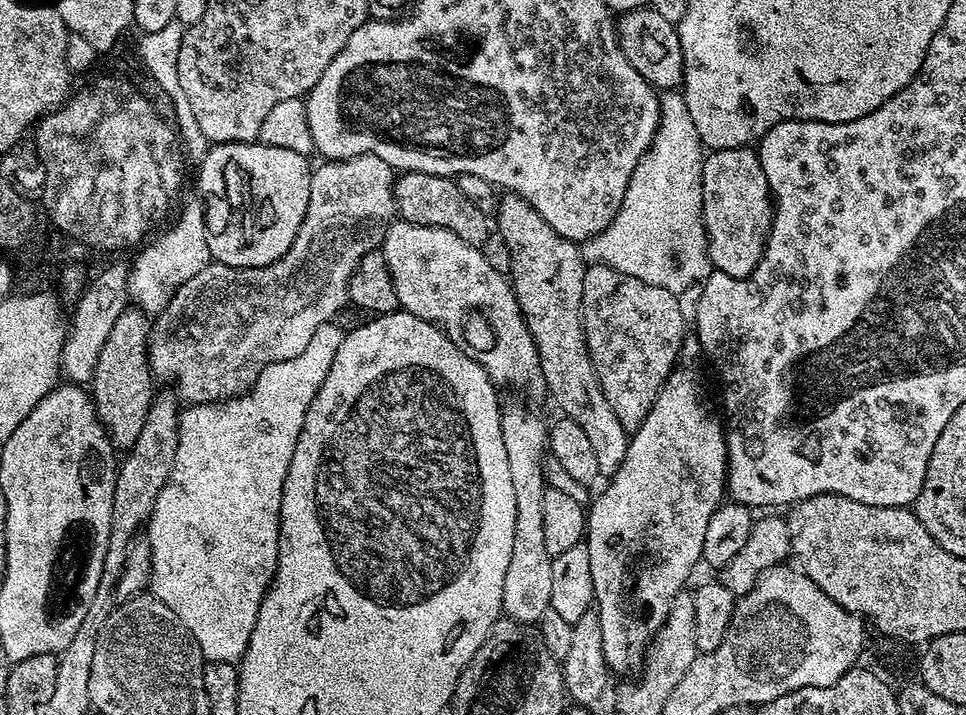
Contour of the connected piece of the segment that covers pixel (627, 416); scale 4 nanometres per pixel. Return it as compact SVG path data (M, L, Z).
M589 264L582 278L582 326L586 334L586 346L610 402L610 410L618 417L618 422L630 433L642 426L646 414L652 412L654 402L668 380L668 375L677 367L684 351L684 312L680 309L681 297L662 286L650 286L630 274L622 274L605 264Z

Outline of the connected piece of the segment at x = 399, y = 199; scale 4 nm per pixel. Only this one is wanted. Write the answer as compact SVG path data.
M405 172L395 177L394 187L399 219L409 224L445 228L462 238L464 244L479 246L486 242L490 231L489 217L478 210L478 206L474 206L474 202L466 198L462 190L458 190L455 179L425 172Z

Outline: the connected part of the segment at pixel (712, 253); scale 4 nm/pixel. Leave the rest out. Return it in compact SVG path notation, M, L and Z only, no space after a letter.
M751 147L717 148L705 155L702 166L702 214L708 235L708 257L711 258L715 271L742 278L755 270L764 257L764 248L772 233L773 211L772 191L766 182L766 174L762 174L760 157Z

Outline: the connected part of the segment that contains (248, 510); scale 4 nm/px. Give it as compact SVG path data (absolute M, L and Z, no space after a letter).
M329 322L318 326L314 330L314 338L310 338L306 350L294 358L280 363L268 365L262 369L250 391L239 398L229 399L227 402L195 404L183 409L180 413L180 433L178 434L178 450L174 454L174 466L170 470L170 478L166 486L162 486L162 494L158 494L158 502L154 502L152 516L148 519L148 548L152 551L150 559L150 592L157 596L163 604L170 606L174 614L190 630L194 642L200 647L205 661L226 662L231 664L239 661L246 646L250 642L250 634L254 630L254 622L258 618L258 610L262 606L262 598L272 587L272 579L276 577L276 563L278 562L278 546L280 545L280 507L282 506L282 490L286 482L286 474L290 470L290 458L294 454L294 446L298 442L298 434L304 429L306 410L310 402L318 394L322 382L326 382L326 374L330 366L334 366L334 354L338 354L338 346L342 346L345 333L340 332L339 323Z

